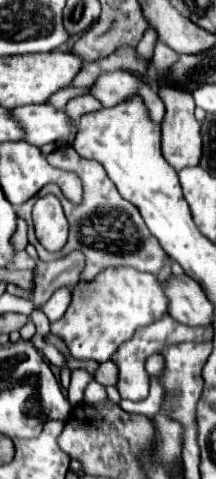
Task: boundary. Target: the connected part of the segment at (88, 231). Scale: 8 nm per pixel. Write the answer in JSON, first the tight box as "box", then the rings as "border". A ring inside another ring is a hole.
{"box":[28,146,164,280],"border":[[[60,146],[56,148],[54,152],[50,152],[46,156],[46,160],[50,162],[50,166],[56,166],[60,170],[70,170],[70,172],[76,172],[82,180],[82,188],[84,188],[84,194],[82,194],[82,202],[80,204],[72,204],[64,194],[62,190],[56,186],[56,184],[46,184],[40,192],[46,194],[46,192],[52,192],[60,198],[62,206],[64,206],[64,214],[68,218],[68,224],[70,224],[70,236],[68,236],[68,242],[66,246],[56,252],[56,254],[50,254],[46,252],[34,238],[32,234],[32,226],[28,230],[28,242],[36,246],[38,250],[38,258],[40,260],[60,260],[64,256],[68,256],[70,252],[74,250],[80,250],[86,258],[86,266],[80,274],[82,280],[92,280],[100,270],[108,268],[108,266],[130,266],[130,268],[136,268],[136,270],[142,270],[142,272],[150,272],[150,274],[156,274],[162,266],[164,266],[164,250],[162,246],[158,244],[158,240],[148,232],[138,208],[130,202],[126,202],[120,192],[116,190],[114,182],[106,176],[102,164],[98,164],[96,160],[86,160],[86,158],[80,158],[78,152],[72,148],[72,146]]]}

